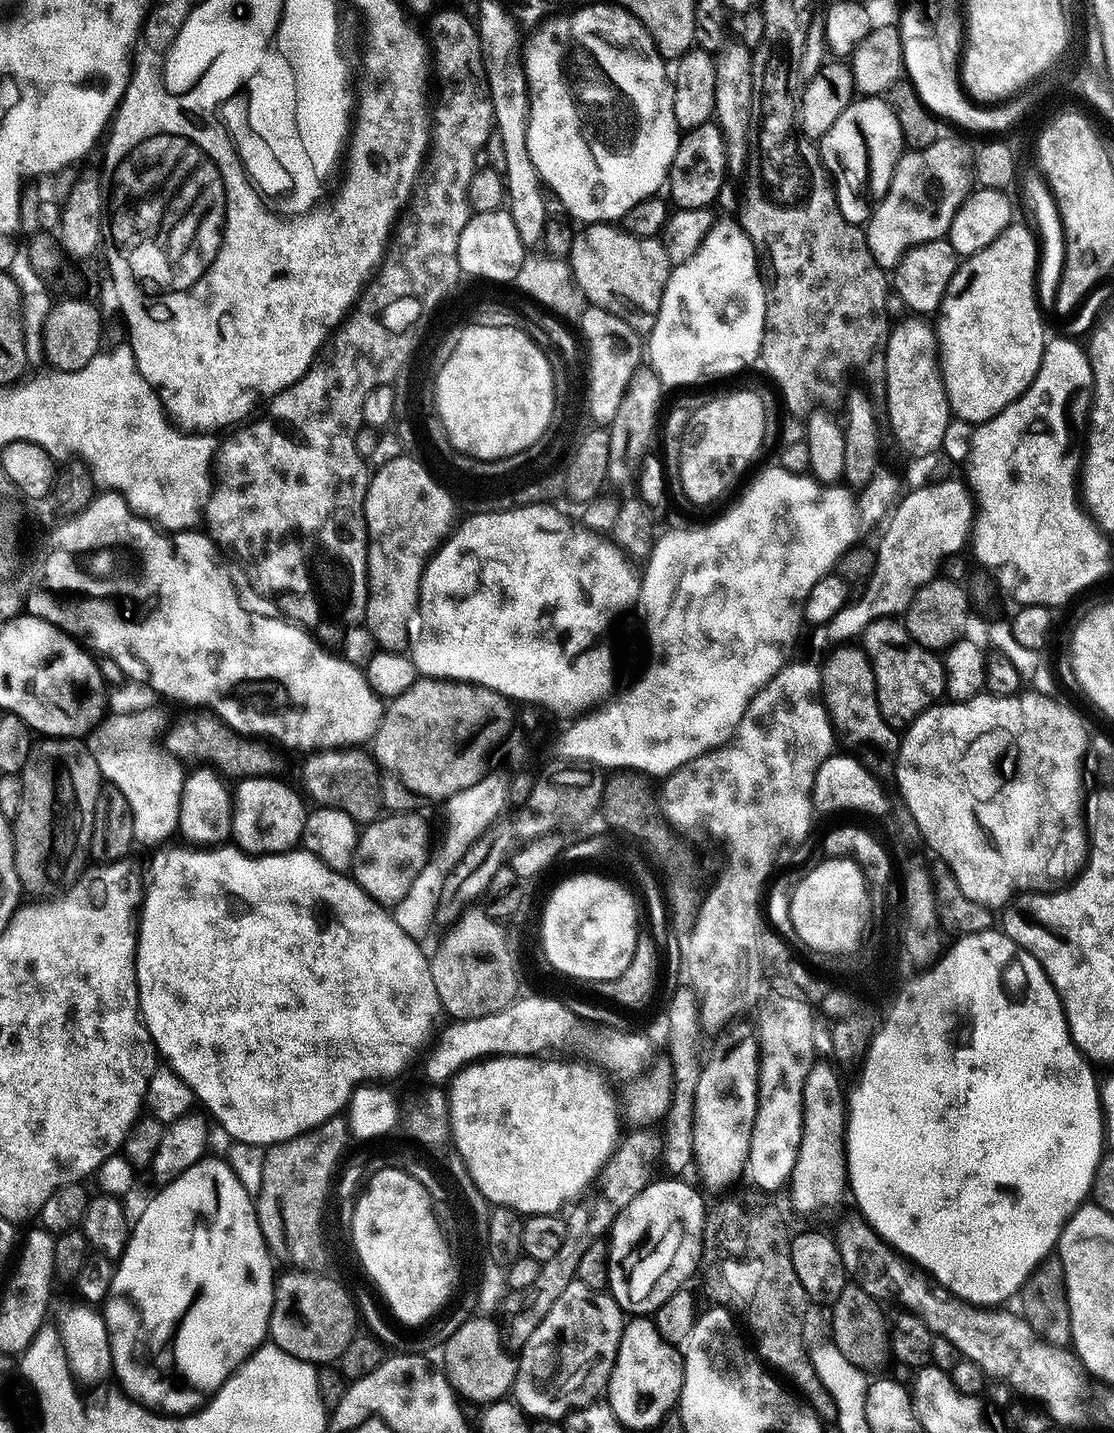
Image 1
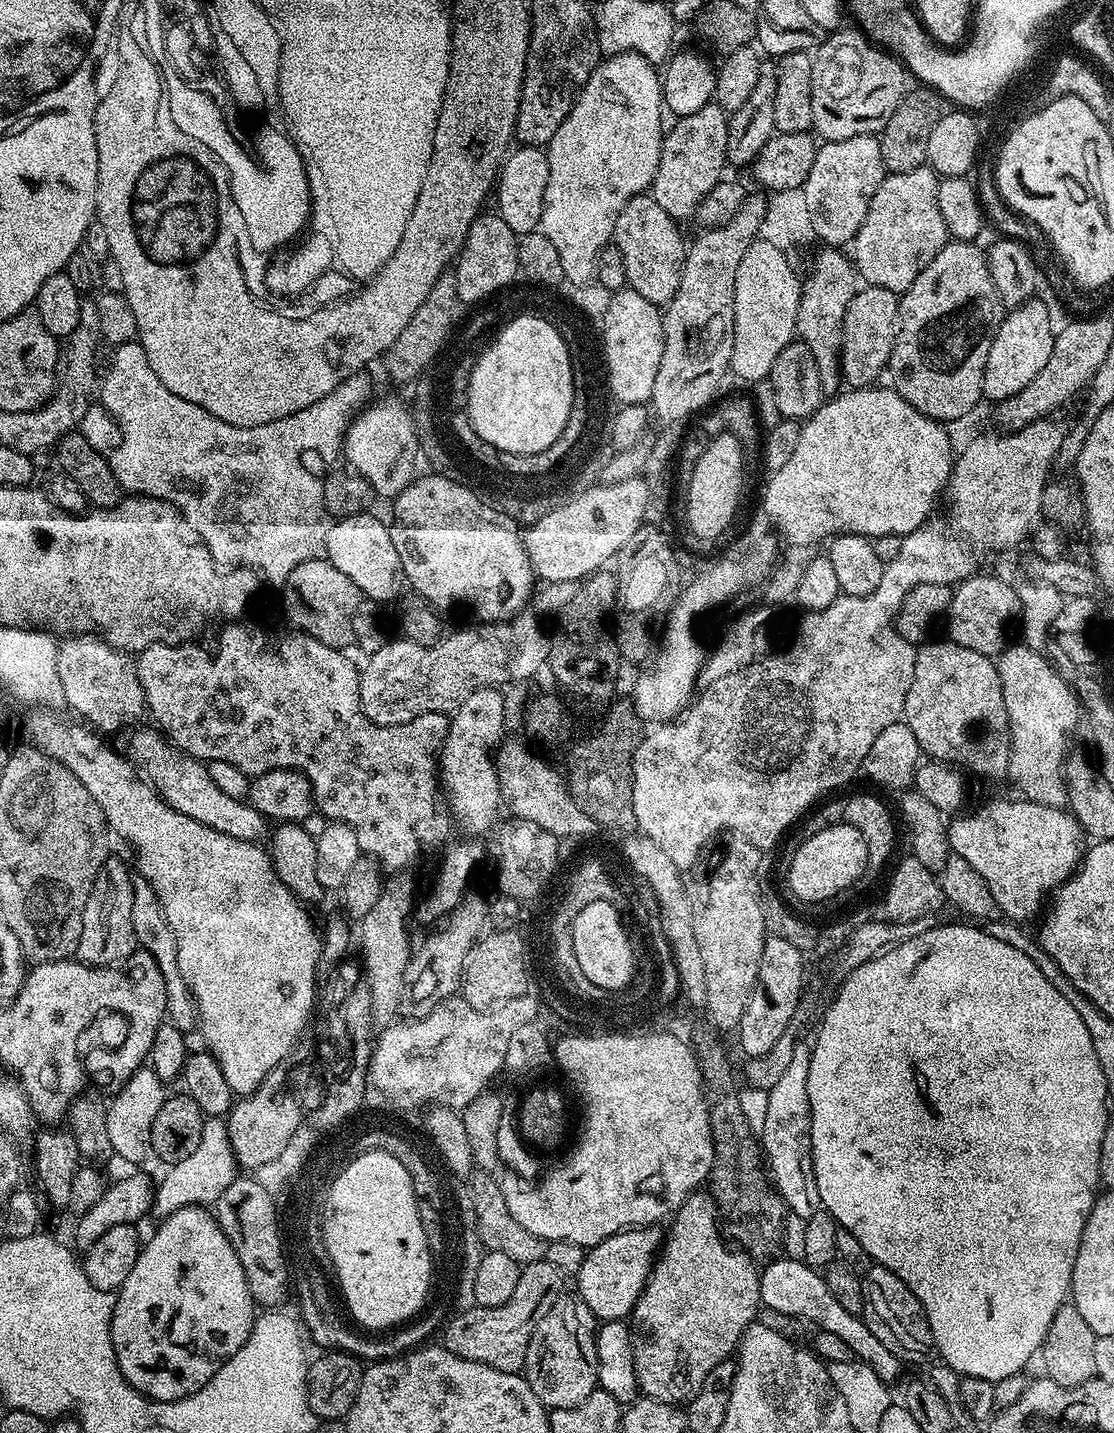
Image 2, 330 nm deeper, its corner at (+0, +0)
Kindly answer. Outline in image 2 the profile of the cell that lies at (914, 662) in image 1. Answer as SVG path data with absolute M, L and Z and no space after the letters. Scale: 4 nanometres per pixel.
M947 638L935 640L916 648L914 682L910 682L910 694L906 694L902 723L910 726L925 757L936 762L947 762L965 773L973 772L988 780L996 780L999 776L1007 777L1012 741L1007 734L1008 715L1006 702L1002 698L1002 682L998 678L996 660L986 654L978 654L978 650L966 650L966 646L958 646Z

